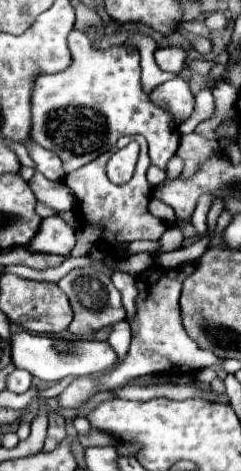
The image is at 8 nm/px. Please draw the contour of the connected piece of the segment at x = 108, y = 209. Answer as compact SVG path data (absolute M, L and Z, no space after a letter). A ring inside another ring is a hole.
M136 135L136 137L122 137L122 139L118 141L118 145L114 147L114 151L106 151L106 153L102 153L102 155L96 157L92 163L88 163L88 165L84 165L84 167L72 171L72 173L66 177L68 187L70 187L72 191L76 191L76 199L78 199L78 207L80 207L80 217L82 217L86 223L90 223L90 225L100 225L100 227L104 229L104 235L106 235L106 237L112 235L112 237L118 241L118 245L122 245L122 243L130 243L130 241L140 241L140 239L158 241L158 239L162 237L162 233L166 231L166 223L164 223L162 219L150 215L150 211L148 211L148 201L150 201L150 197L152 197L152 185L146 181L146 171L148 171L148 167L150 167L150 157L148 157L148 145L146 145L146 139L140 137L140 135ZM126 139L134 139L134 141L140 143L140 159L138 159L138 165L136 165L134 177L132 177L128 183L124 183L124 185L114 185L114 183L106 177L106 163L108 163L110 155L112 155L116 149L122 147L122 143L124 143L124 145L128 143Z

